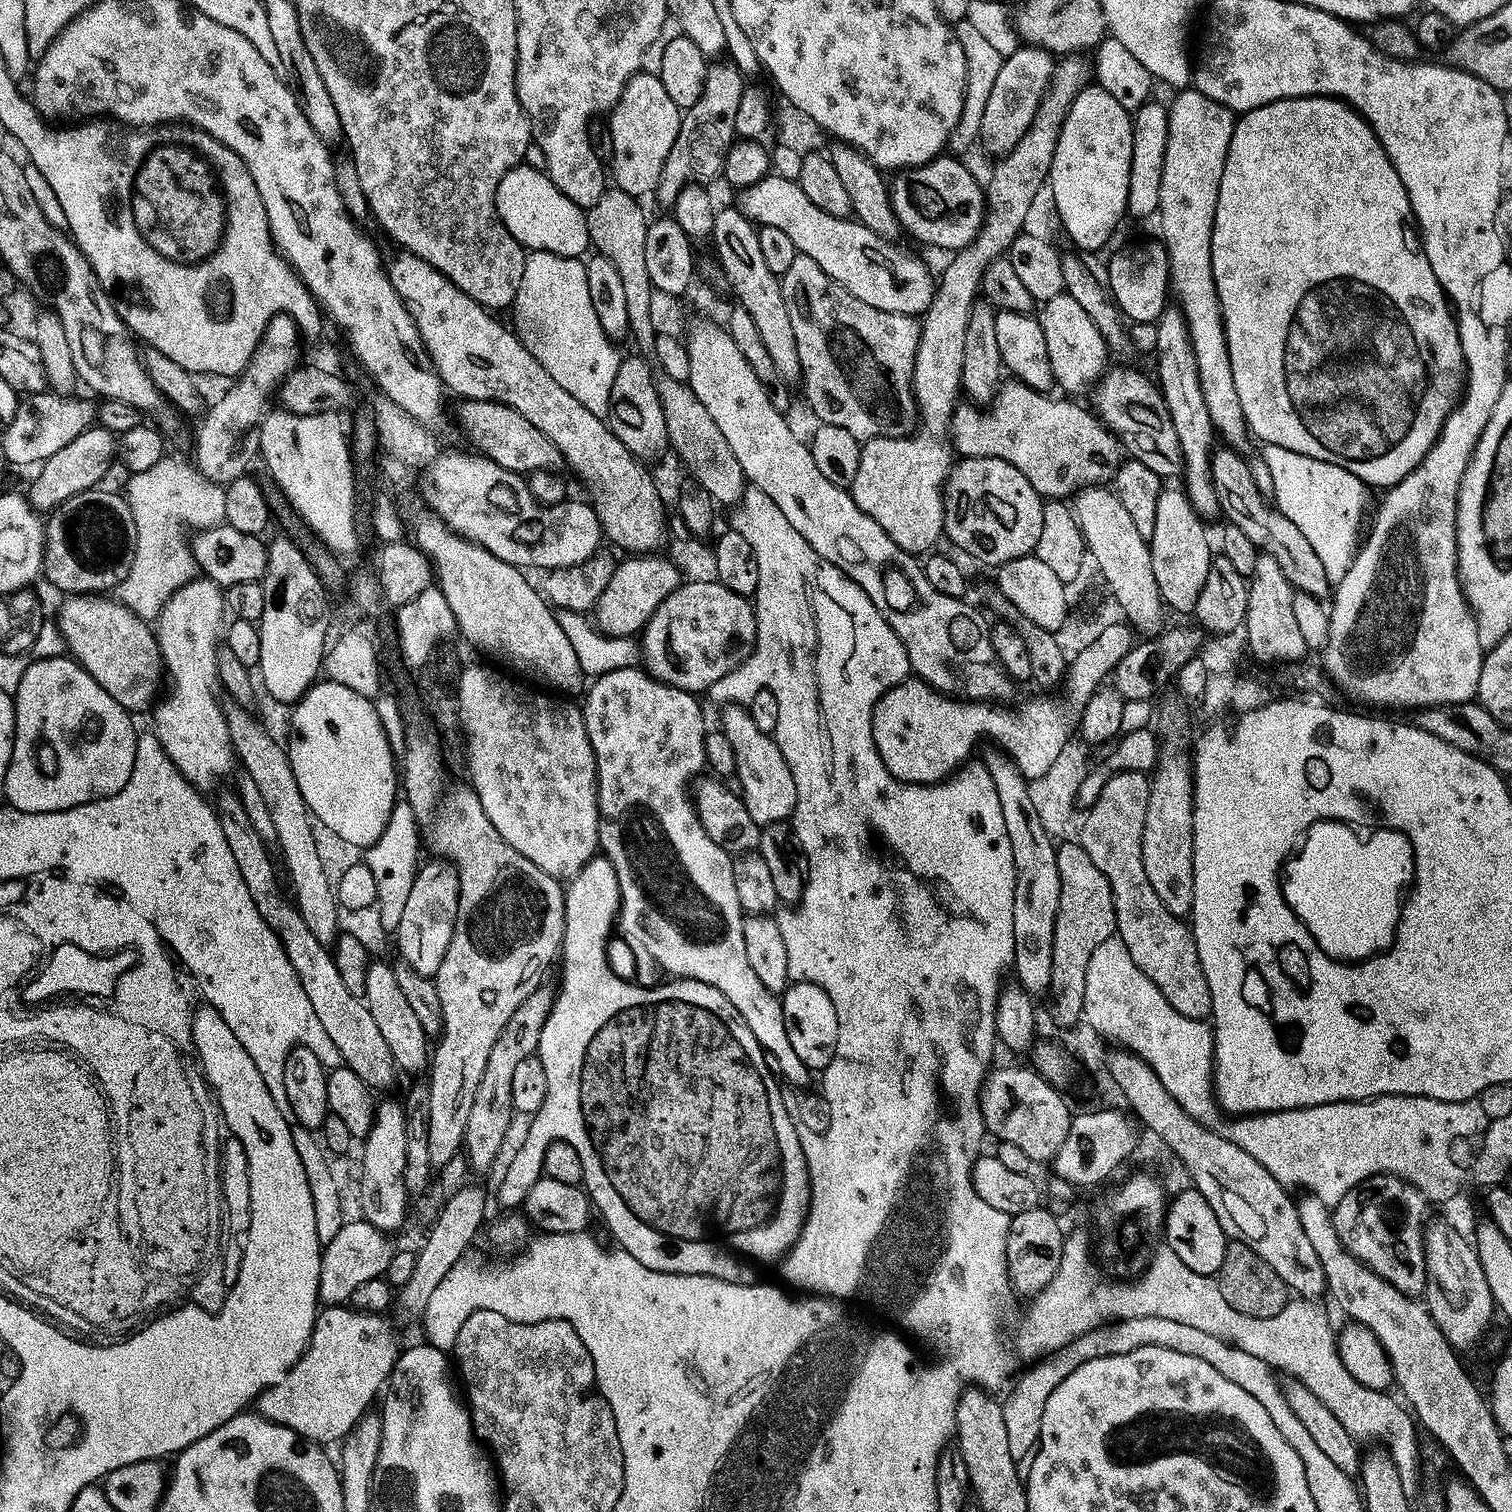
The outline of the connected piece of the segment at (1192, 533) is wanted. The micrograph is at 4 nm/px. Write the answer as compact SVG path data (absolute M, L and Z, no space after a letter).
M1165 487L1161 491L1150 547L1154 580L1158 582L1161 600L1171 611L1173 608L1176 612L1195 613L1198 594L1202 594L1202 586L1206 586L1206 574L1210 574L1214 549L1204 528L1207 528L1205 521L1194 510L1183 487Z

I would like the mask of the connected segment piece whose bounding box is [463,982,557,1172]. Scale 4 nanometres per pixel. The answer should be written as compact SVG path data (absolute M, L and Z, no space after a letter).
M541 983L539 988L528 995L526 1002L514 1010L510 1022L502 1026L502 1034L498 1034L498 1042L494 1042L494 1050L490 1050L490 1059L486 1062L486 1070L482 1070L482 1082L478 1082L478 1094L474 1094L474 1106L470 1106L470 1122L466 1122L463 1151L468 1157L469 1165L484 1172L496 1160L504 1139L508 1136L508 1127L512 1124L514 1109L510 1098L510 1085L514 1079L514 1070L526 1058L537 1055L542 1038L542 1026L546 1026L548 1015L552 1012L552 1004L556 1000L557 989Z

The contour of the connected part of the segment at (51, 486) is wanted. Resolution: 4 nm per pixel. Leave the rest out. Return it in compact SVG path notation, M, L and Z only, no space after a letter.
M101 427L88 428L69 445L64 446L58 453L48 460L43 461L38 474L38 482L31 484L26 490L28 502L36 512L47 514L55 509L66 498L76 493L97 487L100 481L114 462L115 457L115 435Z

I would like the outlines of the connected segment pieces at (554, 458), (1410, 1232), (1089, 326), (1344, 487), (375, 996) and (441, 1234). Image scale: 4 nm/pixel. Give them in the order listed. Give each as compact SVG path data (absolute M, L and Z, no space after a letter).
M492 400L459 401L460 409L456 412L456 420L460 428L477 444L479 451L511 472L527 474L541 470L556 470L561 467L562 457L558 446L542 430L538 430L522 414L518 414L507 404L496 404Z
M1378 1175L1364 1180L1356 1188L1351 1188L1331 1209L1332 1225L1342 1242L1342 1246L1358 1262L1362 1262L1378 1278L1390 1282L1394 1290L1413 1298L1423 1297L1424 1284L1428 1280L1426 1262L1424 1261L1424 1230L1429 1223L1428 1208L1430 1202L1420 1192L1416 1191L1413 1184L1397 1176Z
M1066 294L1046 301L1048 325L1044 328L1044 348L1048 351L1048 364L1052 367L1052 376L1065 388L1065 393L1076 394L1083 388L1091 389L1106 370L1110 349L1105 344L1098 326L1090 322L1090 314Z
M1264 444L1261 449L1258 456L1270 470L1270 496L1275 507L1287 520L1294 522L1302 534L1306 534L1310 546L1314 546L1314 554L1322 558L1329 585L1340 584L1342 578L1346 578L1346 570L1358 551L1360 519L1364 516L1364 503L1368 500L1369 489L1363 480L1342 466L1310 458L1306 454L1294 454L1294 450L1273 444Z
M369 963L368 977L366 978L365 994L362 997L374 1018L382 1038L390 1046L390 1054L394 1054L394 1062L401 1073L420 1072L429 1067L430 1064L430 1038L422 1030L422 1022L414 1015L414 1009L406 1003L402 989L398 987L398 978L394 978L392 964Z
M469 1183L459 1188L452 1196L443 1201L444 1209L436 1216L424 1245L420 1248L420 1257L412 1268L412 1273L394 1296L394 1304L404 1312L416 1312L423 1314L426 1310L426 1302L430 1302L430 1294L434 1294L434 1286L446 1278L446 1274L457 1264L465 1259L468 1247L484 1220L484 1192L478 1185Z

